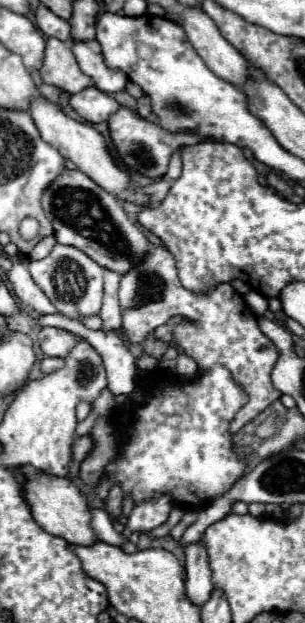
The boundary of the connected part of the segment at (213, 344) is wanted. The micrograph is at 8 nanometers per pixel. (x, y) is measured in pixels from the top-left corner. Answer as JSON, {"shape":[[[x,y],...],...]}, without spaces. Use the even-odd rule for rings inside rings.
{"shape":[[[152,248],[148,252],[148,256],[144,258],[144,262],[140,262],[134,270],[130,270],[126,276],[122,276],[120,282],[120,306],[122,306],[122,316],[124,316],[124,334],[128,336],[130,342],[140,342],[148,332],[152,332],[154,328],[162,326],[166,320],[170,320],[172,316],[184,316],[186,320],[192,322],[192,326],[176,326],[174,328],[174,342],[182,348],[184,354],[192,356],[200,368],[208,370],[214,364],[224,364],[232,374],[234,380],[248,392],[250,400],[248,404],[236,414],[236,418],[232,420],[230,432],[236,434],[242,430],[242,426],[246,422],[250,422],[254,416],[258,416],[268,404],[272,404],[274,400],[278,400],[282,394],[274,388],[272,380],[270,380],[270,372],[278,360],[278,350],[272,344],[272,340],[260,332],[258,324],[256,324],[256,316],[252,316],[252,312],[248,310],[248,306],[244,304],[242,296],[230,286],[230,284],[218,284],[216,288],[208,290],[208,292],[190,292],[186,290],[180,280],[178,280],[178,270],[174,264],[174,256],[166,250],[166,248]],[[132,286],[140,288],[136,304],[132,304]]]}

